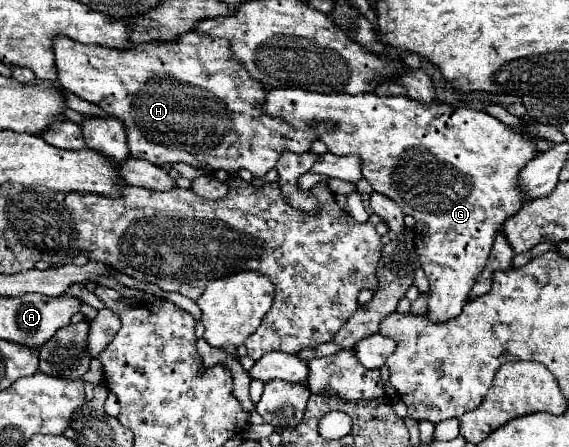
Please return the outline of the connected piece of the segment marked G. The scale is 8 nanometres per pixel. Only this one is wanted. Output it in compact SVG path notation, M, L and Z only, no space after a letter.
M273 88L273 90L267 90L267 100L265 100L265 106L263 110L271 116L281 116L283 120L287 120L289 126L297 128L297 130L305 130L309 128L309 122L317 122L317 124L335 124L335 130L327 130L323 132L321 136L321 142L327 144L329 152L333 154L357 154L361 156L363 160L363 178L373 186L375 192L395 200L399 204L399 208L403 210L403 214L411 214L417 224L415 224L415 252L417 252L417 258L419 258L419 264L425 272L425 276L429 278L429 284L431 284L431 294L429 294L429 300L427 300L427 318L431 322L447 322L451 318L457 318L461 314L461 308L467 300L467 294L469 290L473 288L473 282L477 280L477 274L481 274L479 270L485 268L487 264L487 258L489 258L489 252L491 252L491 246L493 246L493 240L497 236L497 232L501 230L503 222L511 216L515 216L523 202L525 202L525 192L523 188L519 186L519 172L521 168L533 160L539 150L537 146L533 146L533 138L529 138L527 134L523 132L517 132L505 124L501 124L497 118L489 116L487 112L481 112L481 110L471 110L471 108L455 108L455 106L449 106L449 104L443 104L443 102L437 102L437 104L431 104L431 106L423 106L421 102L415 102L411 98L405 98L405 96L377 96L373 92L365 92L365 94L355 94L355 96L349 96L349 94L317 94L317 92L307 92L307 90L301 90L301 88Z

